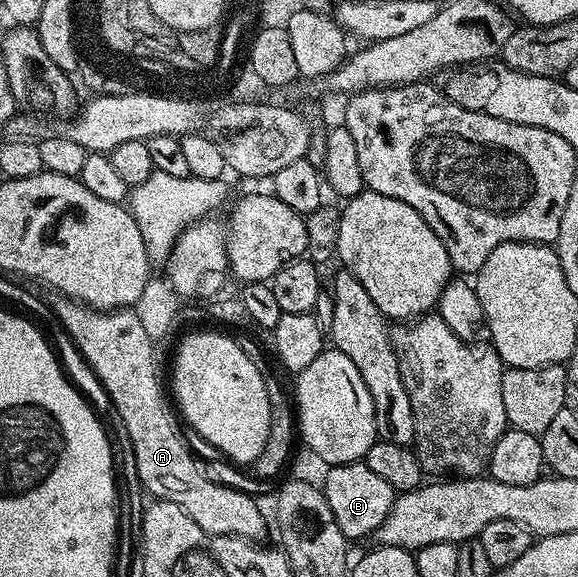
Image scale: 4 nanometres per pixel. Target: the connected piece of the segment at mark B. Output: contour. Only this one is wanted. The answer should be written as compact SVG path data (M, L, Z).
M362 460L331 466L325 472L326 482L321 483L322 491L326 493L328 508L332 508L336 524L340 524L340 532L344 532L347 540L369 539L380 524L384 524L384 516L388 516L396 492Z

